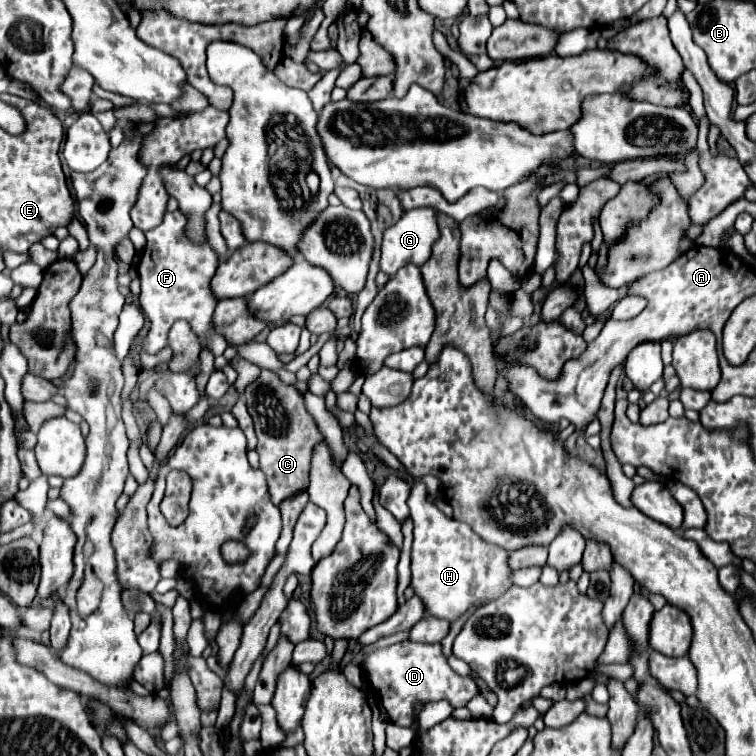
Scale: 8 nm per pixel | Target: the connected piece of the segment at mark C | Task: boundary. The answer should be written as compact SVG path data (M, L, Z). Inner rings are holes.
M262 370L260 378L246 388L244 398L258 436L256 452L260 454L260 470L268 478L272 502L278 506L282 500L308 488L312 448L324 436L316 428L312 416L306 412L302 394L296 388L282 384L272 370Z

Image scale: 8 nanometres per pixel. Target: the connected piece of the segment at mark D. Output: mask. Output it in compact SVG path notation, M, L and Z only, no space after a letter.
M404 640L400 644L374 650L362 662L362 666L372 666L370 682L378 690L382 706L390 716L390 722L400 726L412 724L416 702L432 702L446 698L452 706L466 706L466 702L480 692L472 678L462 678L448 666L446 658L442 656L440 644L416 644Z

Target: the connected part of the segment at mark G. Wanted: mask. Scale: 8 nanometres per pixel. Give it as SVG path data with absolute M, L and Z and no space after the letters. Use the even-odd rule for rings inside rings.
M434 208L406 210L404 216L384 232L380 270L386 272L388 276L394 276L406 264L422 266L430 258L430 250L432 250L432 244L436 242L436 238L438 238L438 224L436 224L436 210Z

